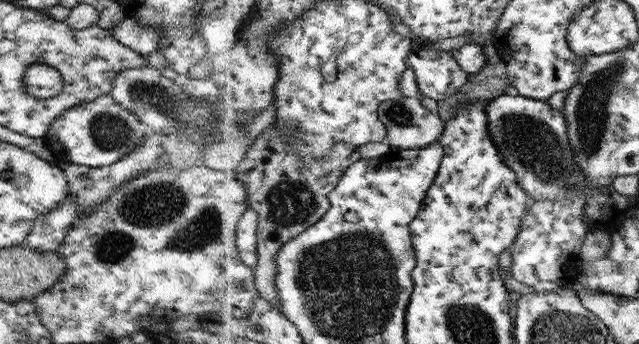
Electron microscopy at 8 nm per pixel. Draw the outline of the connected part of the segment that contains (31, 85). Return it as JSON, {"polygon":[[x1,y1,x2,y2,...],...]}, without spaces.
{"polygon":[[33,64,25,70,23,85,31,96,47,99,57,96,64,88,64,79,51,65]]}

